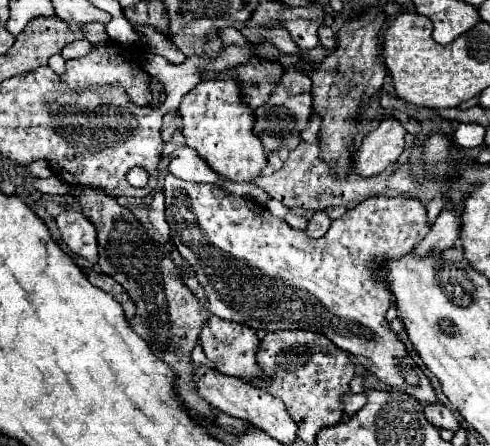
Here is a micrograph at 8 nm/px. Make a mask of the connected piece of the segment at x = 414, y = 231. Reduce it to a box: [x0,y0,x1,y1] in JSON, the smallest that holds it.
[164,174,438,404]

